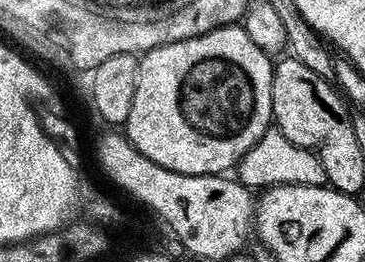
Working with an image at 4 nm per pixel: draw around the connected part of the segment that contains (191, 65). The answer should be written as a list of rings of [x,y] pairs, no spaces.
[[[244,26],[216,27],[211,33],[151,49],[138,58],[134,100],[127,138],[151,161],[188,175],[219,175],[236,168],[241,158],[273,123],[271,81],[275,66],[270,52],[251,41]]]

